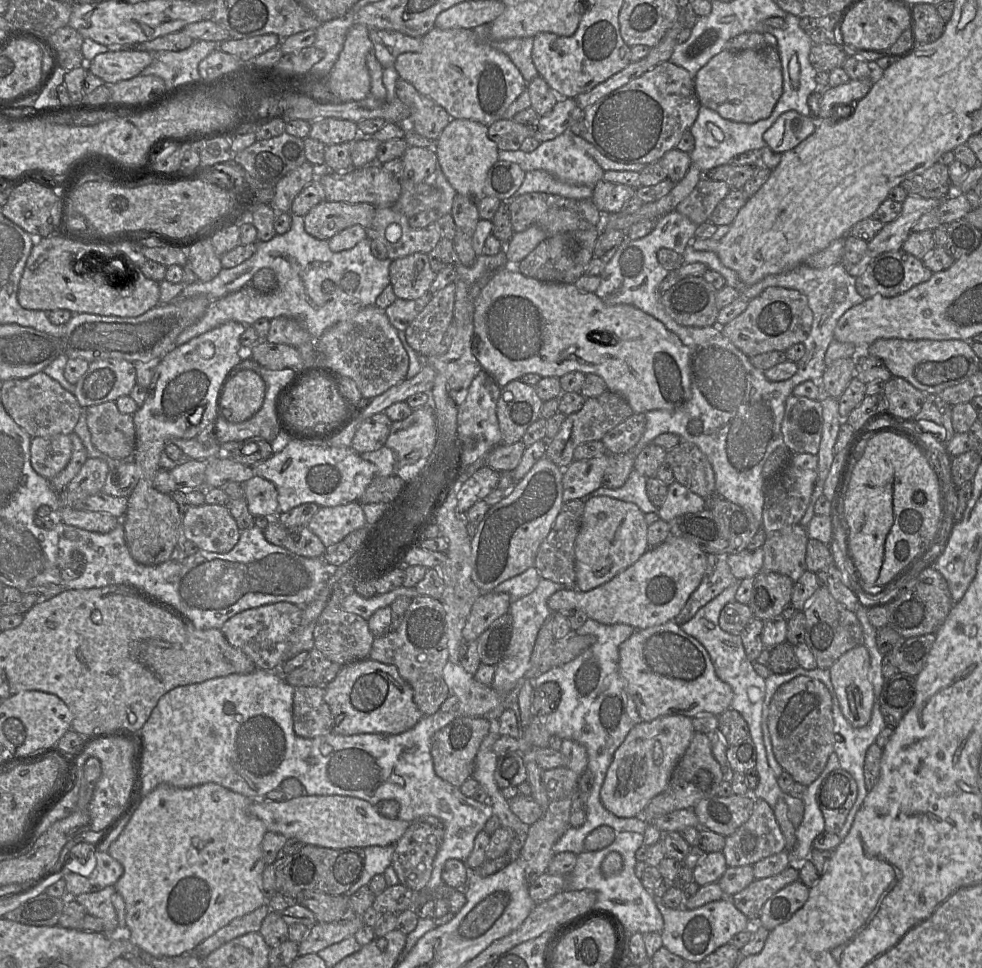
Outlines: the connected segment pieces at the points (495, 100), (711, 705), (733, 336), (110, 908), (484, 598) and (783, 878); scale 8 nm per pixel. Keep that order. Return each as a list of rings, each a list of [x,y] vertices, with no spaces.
[[[434,26],[421,41],[422,48],[419,52],[400,54],[394,67],[400,78],[443,107],[452,119],[469,119],[490,126],[502,119],[508,107],[526,90],[527,83],[511,59],[503,52],[479,41],[473,29],[442,30]]]
[[[674,620],[635,630],[622,642],[619,646],[619,673],[635,702],[639,716],[645,722],[667,715],[684,715],[690,718],[700,717],[702,714],[718,716],[731,708],[732,688],[717,676],[706,648],[694,637],[685,633]]]
[[[770,286],[760,295],[749,300],[747,308],[729,323],[719,326],[738,349],[748,357],[777,351],[786,351],[797,343],[803,343],[811,330],[813,312],[808,298],[798,290]]]
[[[111,885],[75,897],[76,901],[86,908],[88,914],[102,920],[103,932],[107,935],[112,935],[119,928],[116,910],[112,903],[114,893],[116,893],[115,885]]]
[[[482,592],[474,602],[462,630],[467,642],[478,637],[499,617],[509,612],[510,597],[507,593]]]
[[[795,863],[777,875],[755,879],[742,891],[729,898],[738,910],[756,923],[766,901],[782,888],[796,881],[799,881],[799,869]]]

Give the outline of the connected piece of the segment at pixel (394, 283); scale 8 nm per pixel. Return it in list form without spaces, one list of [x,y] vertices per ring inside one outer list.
[[[414,253],[391,261],[390,284],[397,298],[414,300],[429,291],[436,272],[431,269],[428,255]]]

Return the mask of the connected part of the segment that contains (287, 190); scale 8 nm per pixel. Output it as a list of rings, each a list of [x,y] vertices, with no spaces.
[[[306,161],[283,176],[275,186],[272,207],[278,212],[289,212],[295,197],[302,189],[316,179],[313,165]]]

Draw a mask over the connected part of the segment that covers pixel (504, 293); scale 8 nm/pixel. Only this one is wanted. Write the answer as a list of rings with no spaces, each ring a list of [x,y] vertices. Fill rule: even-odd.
[[[505,266],[496,270],[488,279],[480,291],[475,303],[473,314],[474,334],[479,337],[476,343],[472,338],[472,354],[485,370],[500,386],[503,387],[512,380],[518,380],[528,373],[535,373],[541,377],[561,377],[567,372],[581,371],[593,373],[602,377],[606,383],[607,390],[621,395],[631,406],[634,413],[645,414],[651,410],[674,411],[691,398],[690,375],[689,375],[689,349],[680,339],[669,331],[659,320],[644,311],[628,304],[607,305],[595,293],[582,293],[574,284],[543,282],[527,277],[517,271],[515,267]],[[601,334],[609,334],[613,338],[610,344],[598,342]]]

